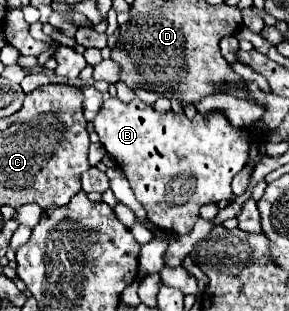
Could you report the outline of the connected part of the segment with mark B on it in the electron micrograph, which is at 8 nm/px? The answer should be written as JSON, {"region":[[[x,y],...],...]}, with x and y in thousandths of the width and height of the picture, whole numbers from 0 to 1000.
{"region":[[[408,315],[367,322],[325,405],[353,469],[443,572],[471,643],[505,669],[519,714],[595,759],[664,746],[692,662],[810,643],[796,585],[858,521],[865,457],[900,450],[886,424],[810,412],[761,360],[644,379],[637,360],[540,360],[478,315],[443,334]]]}

